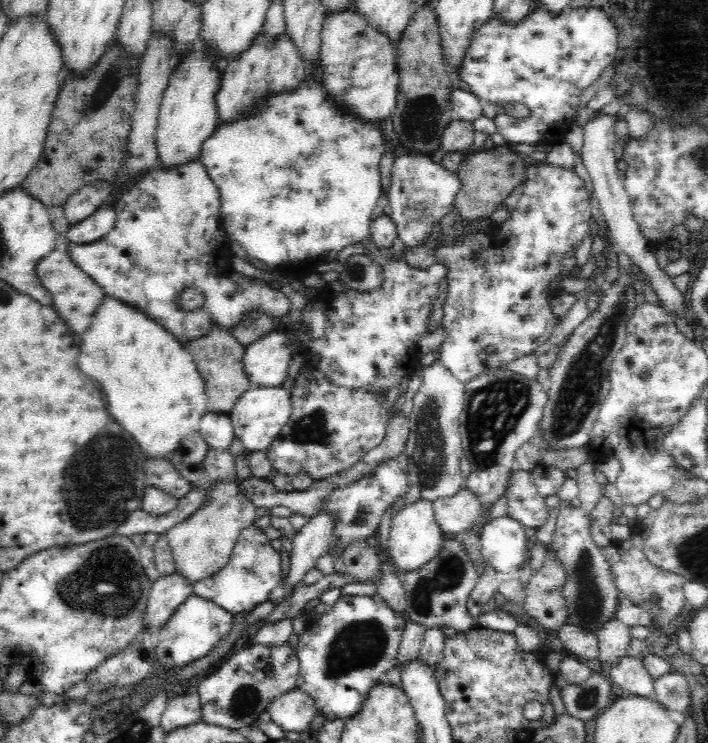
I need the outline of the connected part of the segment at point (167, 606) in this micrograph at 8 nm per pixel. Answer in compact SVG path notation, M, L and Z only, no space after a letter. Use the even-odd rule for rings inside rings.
M178 571L160 575L153 582L144 618L144 624L152 631L152 635L156 636L160 632L182 601L192 593L193 584Z

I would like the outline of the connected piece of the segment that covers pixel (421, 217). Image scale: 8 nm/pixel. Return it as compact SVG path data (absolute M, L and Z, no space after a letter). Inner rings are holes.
M411 153L400 154L395 158L392 167L392 181L389 188L389 203L392 208L392 221L396 223L397 242L407 246L418 246L432 232L432 225L452 208L455 192L459 184L458 177L453 172L444 168L440 163L434 162L428 155L414 155Z

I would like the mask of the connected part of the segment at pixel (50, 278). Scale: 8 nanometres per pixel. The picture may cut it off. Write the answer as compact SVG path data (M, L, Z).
M61 247L46 253L46 256L35 264L34 272L39 284L52 295L54 310L60 314L60 318L66 318L72 332L78 332L78 334L86 332L87 326L90 326L94 309L102 300L103 290L72 262L65 249Z

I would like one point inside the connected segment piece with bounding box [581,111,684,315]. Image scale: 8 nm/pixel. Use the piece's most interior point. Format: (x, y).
(597, 152)

